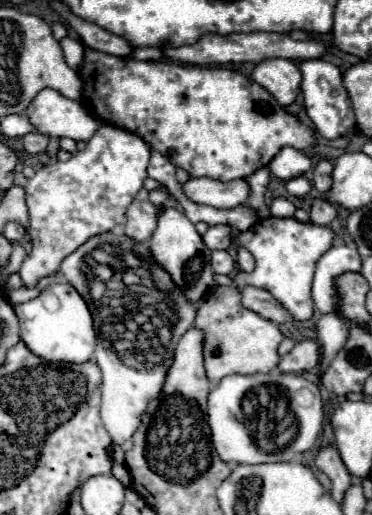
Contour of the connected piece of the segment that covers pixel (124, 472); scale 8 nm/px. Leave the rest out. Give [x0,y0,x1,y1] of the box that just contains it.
[110,463,132,487]

